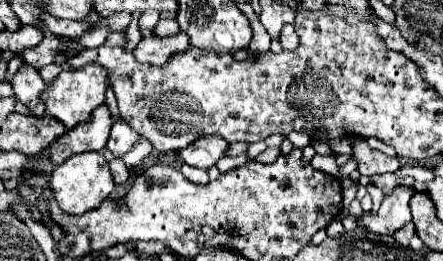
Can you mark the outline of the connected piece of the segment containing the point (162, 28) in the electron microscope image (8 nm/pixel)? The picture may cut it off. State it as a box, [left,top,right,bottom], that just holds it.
[153,20,179,36]

